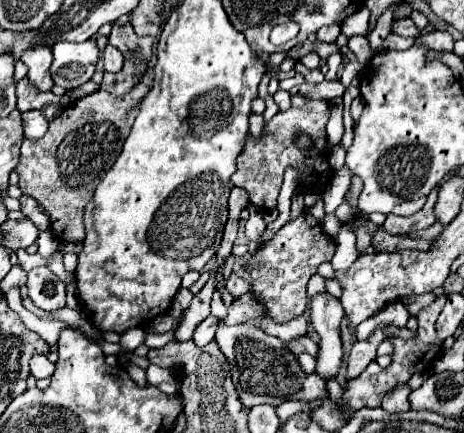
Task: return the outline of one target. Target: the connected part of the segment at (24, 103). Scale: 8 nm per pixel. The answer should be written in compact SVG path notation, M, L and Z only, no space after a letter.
M27 77L17 83L17 109L31 111L41 109L45 105L59 105L61 96L53 95L51 91L39 91L27 83Z

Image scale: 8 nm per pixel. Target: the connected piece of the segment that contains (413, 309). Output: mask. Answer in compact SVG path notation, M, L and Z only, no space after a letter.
M425 293L423 295L412 294L401 298L401 301L405 303L405 307L407 307L407 311L409 311L411 315L417 315L417 311L429 307L429 305L435 301L435 295L433 295L433 293Z

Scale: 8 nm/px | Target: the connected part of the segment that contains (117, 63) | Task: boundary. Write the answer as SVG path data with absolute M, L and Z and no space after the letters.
M107 45L105 51L103 51L103 71L107 73L117 73L123 69L123 63L125 63L125 57L119 49Z

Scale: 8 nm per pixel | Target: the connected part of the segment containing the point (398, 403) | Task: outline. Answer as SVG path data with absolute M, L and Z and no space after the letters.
M397 385L395 389L391 389L387 393L387 397L383 399L383 409L389 411L389 413L401 413L401 411L407 411L411 405L409 405L409 393L411 393L411 387L409 385Z

